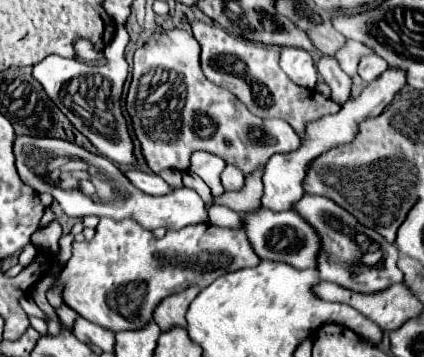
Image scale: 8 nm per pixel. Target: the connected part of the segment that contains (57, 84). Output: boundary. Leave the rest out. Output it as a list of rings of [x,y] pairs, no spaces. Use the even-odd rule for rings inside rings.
[[[116,27],[114,39],[118,39],[118,49],[114,49],[114,55],[104,63],[104,65],[88,65],[84,61],[76,59],[62,59],[58,55],[50,55],[44,61],[36,63],[32,69],[32,75],[48,97],[58,105],[58,109],[70,119],[70,123],[84,135],[88,141],[100,151],[100,155],[108,157],[114,163],[124,163],[124,165],[136,165],[138,159],[134,155],[134,145],[130,137],[130,129],[126,123],[126,117],[122,113],[120,97],[122,89],[128,77],[128,63],[124,59],[124,47],[128,33],[122,27]]]

